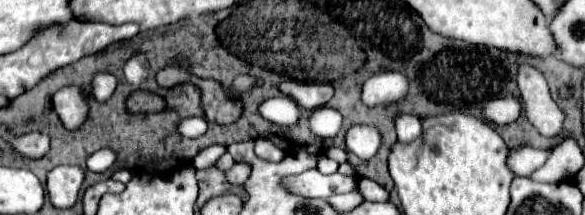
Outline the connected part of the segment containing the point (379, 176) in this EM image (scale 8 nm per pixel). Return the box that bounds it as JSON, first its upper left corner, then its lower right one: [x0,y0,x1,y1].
[350,145,394,191]

